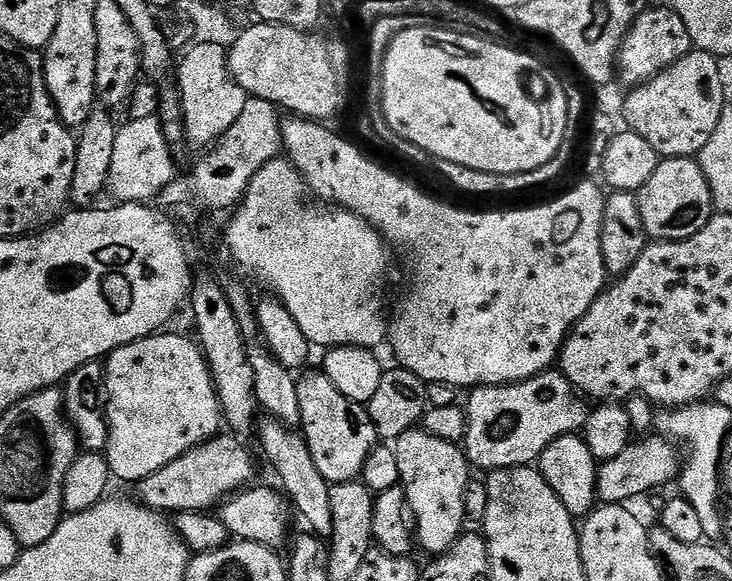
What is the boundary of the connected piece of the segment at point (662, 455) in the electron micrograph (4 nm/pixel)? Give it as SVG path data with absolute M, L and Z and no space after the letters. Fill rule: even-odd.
M648 434L628 445L618 458L603 461L598 468L598 492L604 504L632 502L635 496L644 496L663 484L677 479L682 467L682 452L673 441L659 435Z

